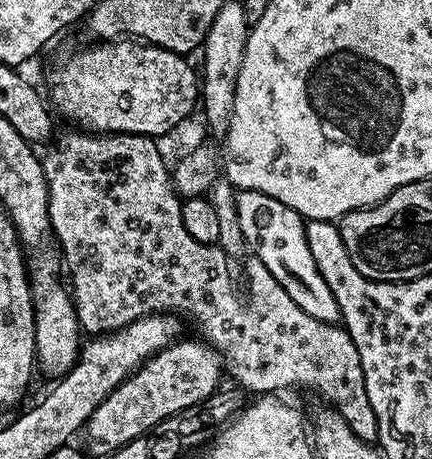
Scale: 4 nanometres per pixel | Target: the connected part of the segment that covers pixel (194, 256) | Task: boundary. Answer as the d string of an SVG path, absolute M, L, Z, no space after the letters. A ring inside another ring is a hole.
M73 131L75 133L65 133L61 138L58 136L52 142L53 150L49 154L44 154L41 166L47 179L49 188L49 218L53 228L53 236L56 244L59 246L60 256L63 258L63 265L69 268L69 277L73 280L73 289L71 285L71 296L73 306L77 308L77 322L81 324L82 330L89 335L108 335L115 332L116 329L127 327L144 317L154 315L182 315L189 313L191 320L197 324L197 329L202 338L220 353L224 368L234 377L236 384L240 388L253 395L273 395L277 389L314 389L322 397L324 404L328 408L334 409L343 419L347 419L347 427L355 431L364 441L373 443L377 441L377 432L379 423L375 419L375 411L371 408L371 399L367 399L367 383L363 379L363 363L359 363L359 351L355 351L355 343L351 335L340 324L332 325L323 319L315 319L315 315L307 315L287 291L263 267L263 263L256 259L250 260L249 265L249 305L241 305L241 301L233 293L225 293L225 264L227 258L225 252L217 245L204 245L199 243L199 239L191 239L187 235L187 227L183 227L181 218L182 198L178 196L171 180L170 166L165 165L163 159L159 157L159 151L156 150L156 143L152 136L143 134L125 134L125 133L101 133L88 131Z

